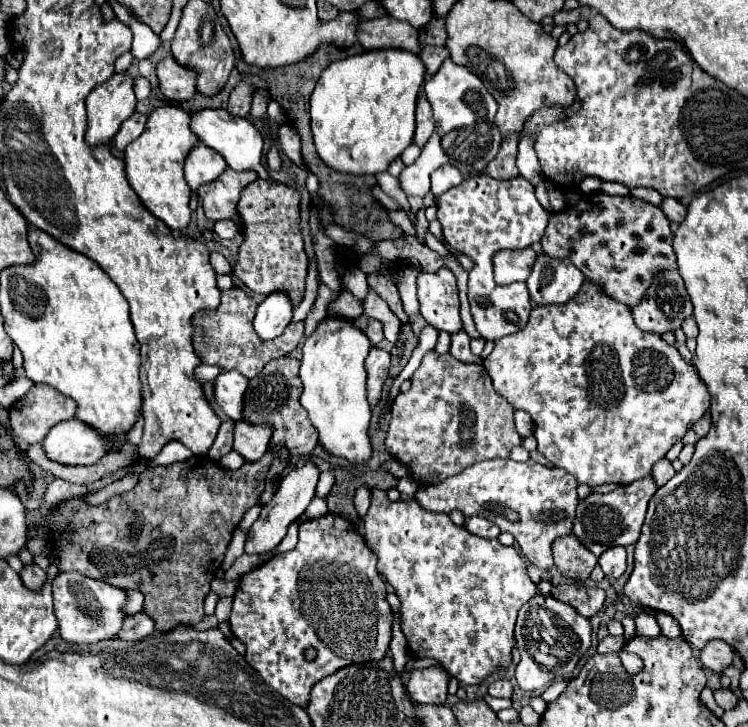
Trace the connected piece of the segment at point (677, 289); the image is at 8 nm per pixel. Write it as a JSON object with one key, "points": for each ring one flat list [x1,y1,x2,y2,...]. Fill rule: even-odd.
{"points":[[673,269,657,275,641,305,633,307,631,311,635,325,641,331,663,335,667,331,677,331,691,315,693,307,681,275]]}

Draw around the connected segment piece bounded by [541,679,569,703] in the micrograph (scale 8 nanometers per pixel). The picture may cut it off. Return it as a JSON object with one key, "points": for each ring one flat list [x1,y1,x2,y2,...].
{"points":[[563,679,563,681,555,681,555,683,551,683,545,691,543,691,543,699,545,699,545,703,551,703,551,701,555,701,565,689,567,689,567,685,569,685,569,679]]}

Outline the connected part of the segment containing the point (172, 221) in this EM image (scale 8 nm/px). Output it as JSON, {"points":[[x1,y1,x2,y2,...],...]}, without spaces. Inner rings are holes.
{"points":[[165,105,157,107,149,115,143,135,125,149,123,159,129,185,139,195,141,203,171,229,185,229,191,219,189,201,193,197,193,189,187,187,183,177,183,161,195,145,199,145,199,137,191,131,191,113,181,107]]}

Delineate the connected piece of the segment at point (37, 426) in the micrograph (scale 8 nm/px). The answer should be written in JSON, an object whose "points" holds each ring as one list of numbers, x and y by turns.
{"points":[[35,385,23,399,19,399,11,409,9,409,11,417,11,429,17,437,17,443,25,449,29,445,35,443,43,443,43,439,47,437,47,433,51,431,51,427,55,427,61,421,73,419,77,413,77,403,73,403,73,399,61,395,59,391,53,391,53,387,49,385]]}

